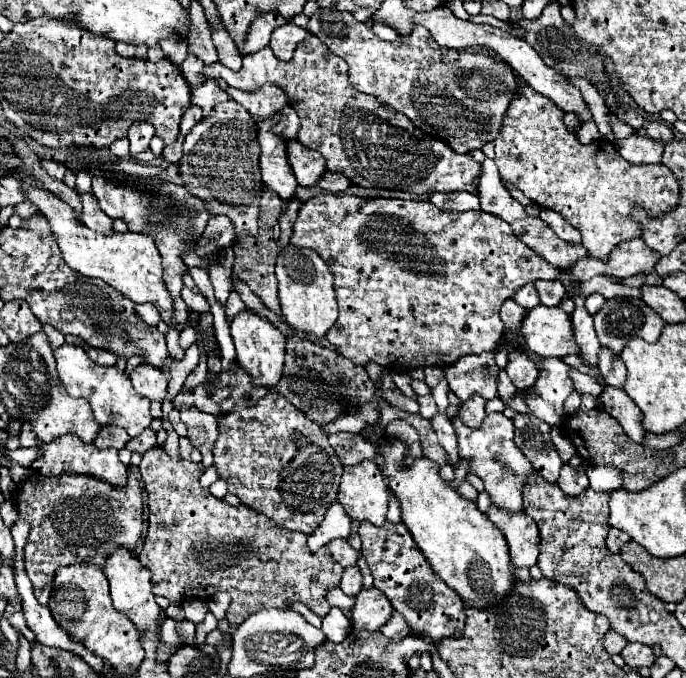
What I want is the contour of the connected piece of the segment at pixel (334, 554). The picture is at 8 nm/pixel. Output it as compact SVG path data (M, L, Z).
M335 538L335 540L327 542L325 548L327 548L327 552L331 554L331 558L333 558L337 564L341 564L343 568L347 568L347 566L355 566L357 560L359 560L359 554L347 544L347 540Z

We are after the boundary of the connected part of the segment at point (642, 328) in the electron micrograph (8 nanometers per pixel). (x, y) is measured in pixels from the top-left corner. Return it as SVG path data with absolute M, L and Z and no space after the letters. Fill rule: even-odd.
M611 298L611 300L605 300L603 308L593 316L593 320L595 320L595 330L597 330L597 338L599 338L601 346L609 348L615 356L619 356L621 350L625 348L625 344L635 336L639 336L647 342L655 342L661 334L661 328L667 324L641 298Z

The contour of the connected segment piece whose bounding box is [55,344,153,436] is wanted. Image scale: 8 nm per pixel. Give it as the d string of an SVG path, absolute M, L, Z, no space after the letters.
M63 344L61 348L57 348L55 360L57 360L59 378L67 394L73 398L85 398L91 404L93 416L101 426L111 426L111 424L121 426L129 432L129 436L137 436L145 428L149 428L153 420L149 414L149 406L151 406L149 398L143 398L141 394L137 394L129 378L123 372L119 372L115 366L103 368L95 364L81 346L73 346L73 344Z

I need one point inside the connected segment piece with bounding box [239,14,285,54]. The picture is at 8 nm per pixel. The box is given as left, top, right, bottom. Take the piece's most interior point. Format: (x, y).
(258, 37)

